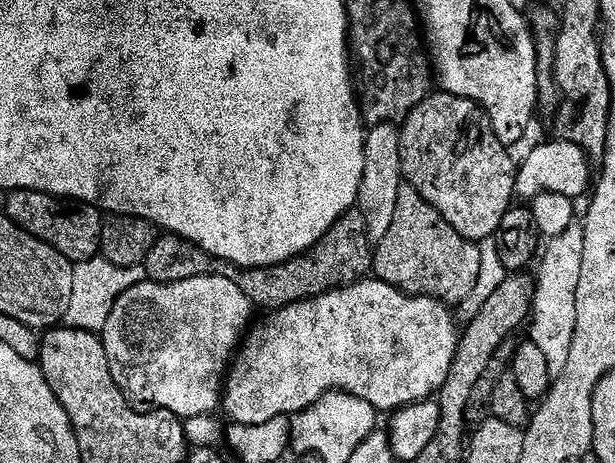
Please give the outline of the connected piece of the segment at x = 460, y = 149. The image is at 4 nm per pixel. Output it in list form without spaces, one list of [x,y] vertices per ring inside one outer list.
[[[441,89],[428,95],[400,124],[401,174],[404,182],[414,187],[446,221],[465,239],[492,240],[499,221],[514,206],[518,164],[513,163],[510,148],[504,147],[491,125],[489,115],[475,101],[451,95]]]

